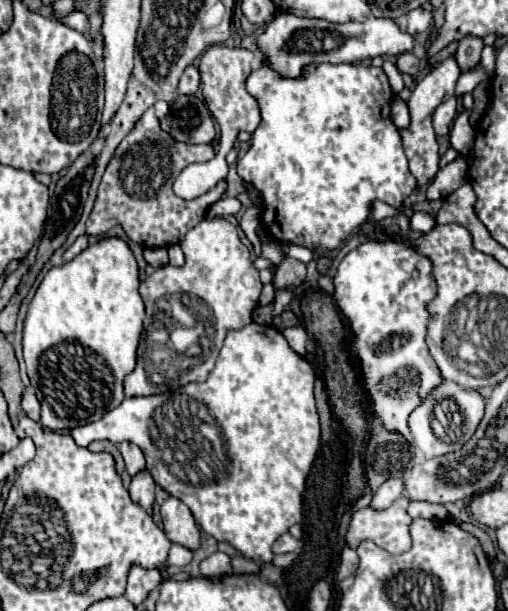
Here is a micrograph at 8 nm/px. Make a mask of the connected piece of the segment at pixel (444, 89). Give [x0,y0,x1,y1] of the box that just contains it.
[401,57,461,185]

